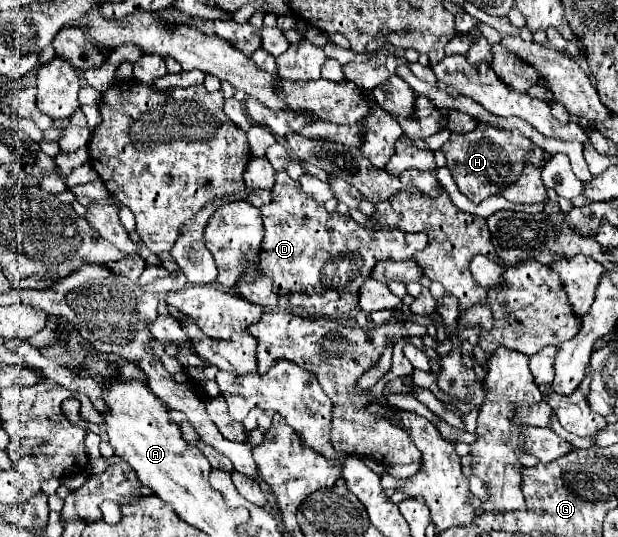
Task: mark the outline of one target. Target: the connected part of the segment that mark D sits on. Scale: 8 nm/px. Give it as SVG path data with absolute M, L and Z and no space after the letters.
M284 171L276 173L272 201L260 207L266 237L262 241L260 273L248 271L230 289L256 305L292 307L308 317L332 317L354 311L360 301L360 287L380 261L406 261L416 251L428 247L426 233L406 233L400 229L362 229L350 215L328 213L324 205L310 201Z

